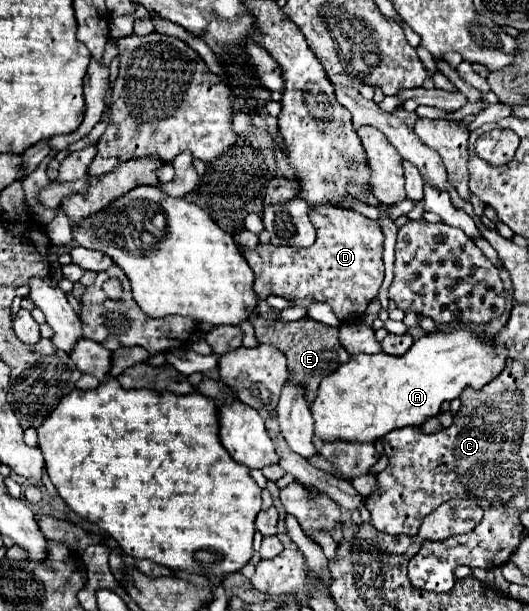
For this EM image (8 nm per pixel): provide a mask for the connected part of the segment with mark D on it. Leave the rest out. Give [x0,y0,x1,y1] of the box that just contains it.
[243,205,383,323]

